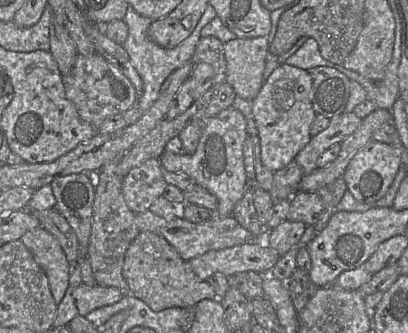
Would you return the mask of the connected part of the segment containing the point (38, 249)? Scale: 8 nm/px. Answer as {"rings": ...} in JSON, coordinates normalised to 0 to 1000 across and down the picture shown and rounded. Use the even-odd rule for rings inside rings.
{"rings":[[[103,682],[66,694],[54,730],[115,829],[132,907],[142,916],[169,856],[169,790],[142,721]]]}

